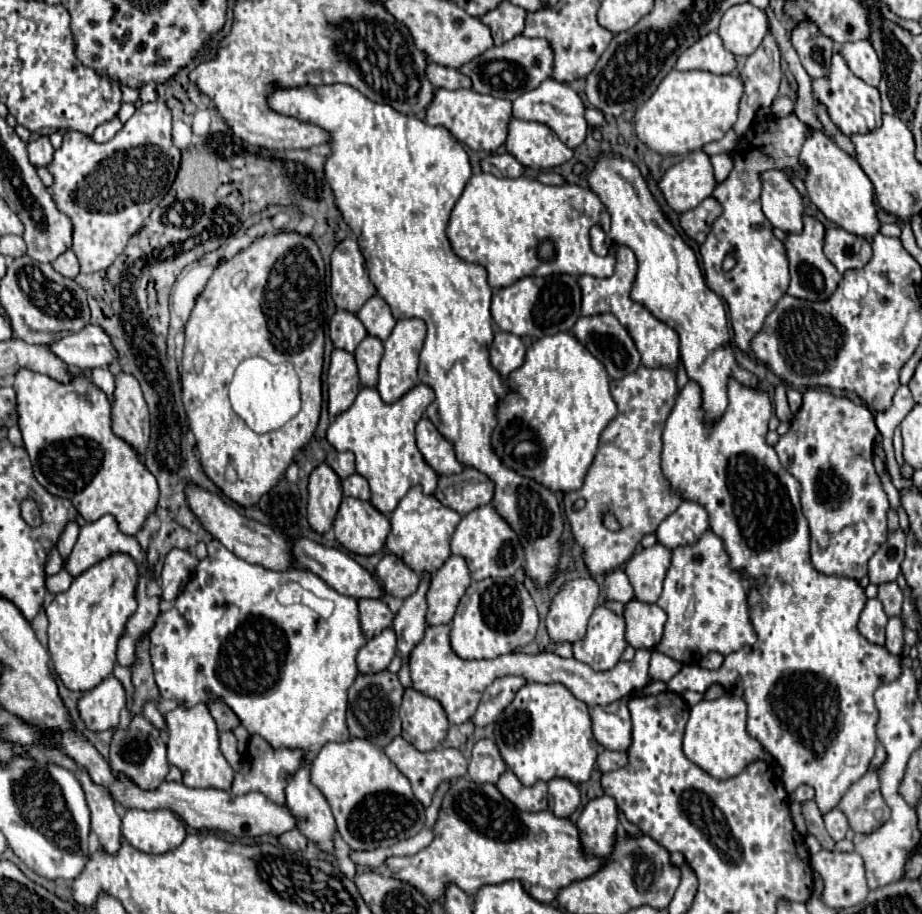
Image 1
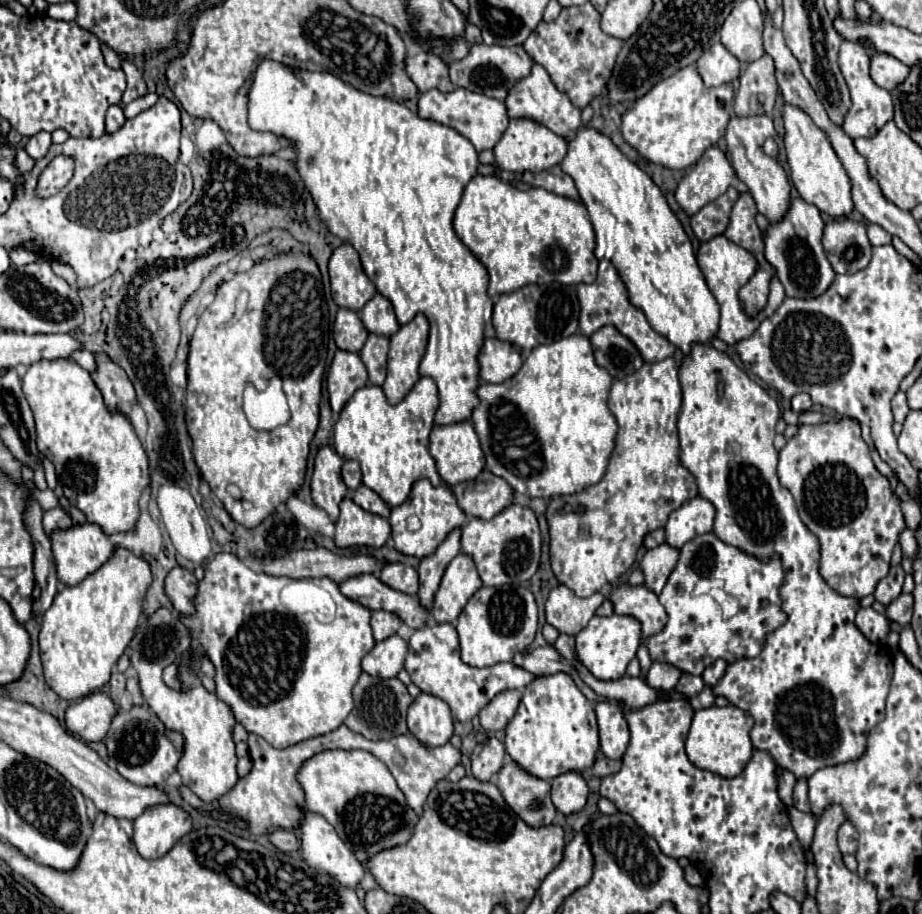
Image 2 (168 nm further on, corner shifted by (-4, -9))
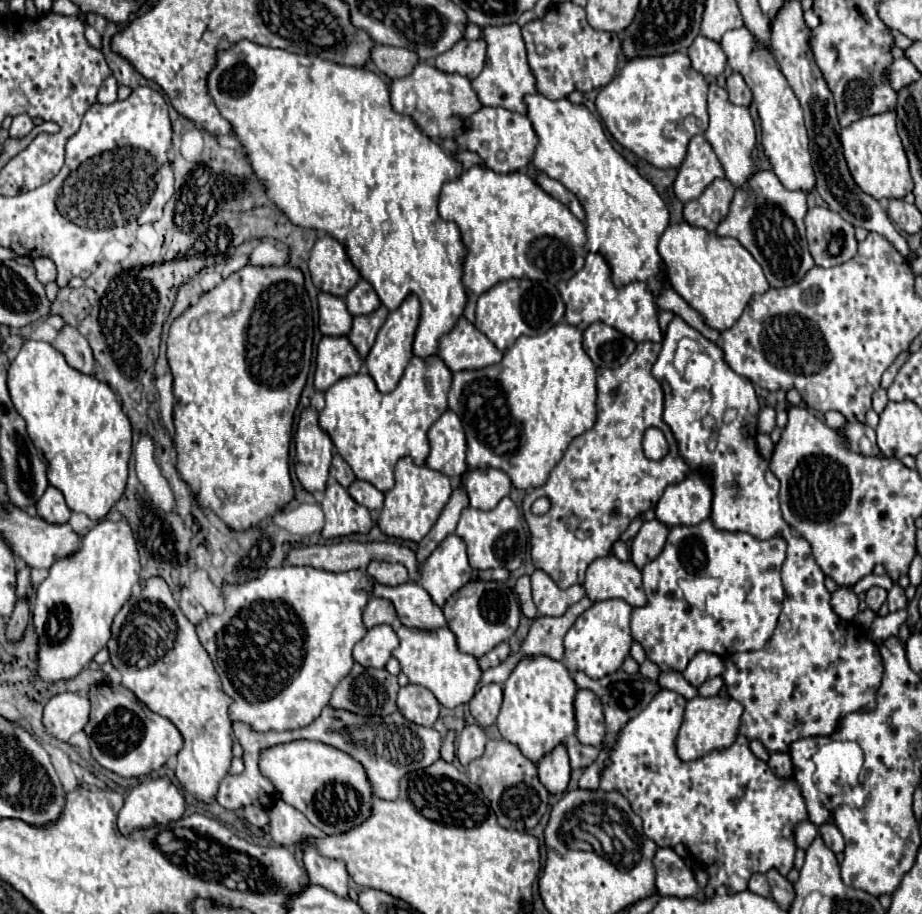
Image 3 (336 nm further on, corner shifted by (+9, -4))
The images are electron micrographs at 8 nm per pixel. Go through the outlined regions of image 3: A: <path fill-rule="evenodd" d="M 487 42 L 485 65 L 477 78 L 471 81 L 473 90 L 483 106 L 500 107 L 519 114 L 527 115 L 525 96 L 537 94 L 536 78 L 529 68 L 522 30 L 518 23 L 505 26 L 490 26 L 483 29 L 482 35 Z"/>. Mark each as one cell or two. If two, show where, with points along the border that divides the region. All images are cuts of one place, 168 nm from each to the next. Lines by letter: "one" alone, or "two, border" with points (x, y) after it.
A: one

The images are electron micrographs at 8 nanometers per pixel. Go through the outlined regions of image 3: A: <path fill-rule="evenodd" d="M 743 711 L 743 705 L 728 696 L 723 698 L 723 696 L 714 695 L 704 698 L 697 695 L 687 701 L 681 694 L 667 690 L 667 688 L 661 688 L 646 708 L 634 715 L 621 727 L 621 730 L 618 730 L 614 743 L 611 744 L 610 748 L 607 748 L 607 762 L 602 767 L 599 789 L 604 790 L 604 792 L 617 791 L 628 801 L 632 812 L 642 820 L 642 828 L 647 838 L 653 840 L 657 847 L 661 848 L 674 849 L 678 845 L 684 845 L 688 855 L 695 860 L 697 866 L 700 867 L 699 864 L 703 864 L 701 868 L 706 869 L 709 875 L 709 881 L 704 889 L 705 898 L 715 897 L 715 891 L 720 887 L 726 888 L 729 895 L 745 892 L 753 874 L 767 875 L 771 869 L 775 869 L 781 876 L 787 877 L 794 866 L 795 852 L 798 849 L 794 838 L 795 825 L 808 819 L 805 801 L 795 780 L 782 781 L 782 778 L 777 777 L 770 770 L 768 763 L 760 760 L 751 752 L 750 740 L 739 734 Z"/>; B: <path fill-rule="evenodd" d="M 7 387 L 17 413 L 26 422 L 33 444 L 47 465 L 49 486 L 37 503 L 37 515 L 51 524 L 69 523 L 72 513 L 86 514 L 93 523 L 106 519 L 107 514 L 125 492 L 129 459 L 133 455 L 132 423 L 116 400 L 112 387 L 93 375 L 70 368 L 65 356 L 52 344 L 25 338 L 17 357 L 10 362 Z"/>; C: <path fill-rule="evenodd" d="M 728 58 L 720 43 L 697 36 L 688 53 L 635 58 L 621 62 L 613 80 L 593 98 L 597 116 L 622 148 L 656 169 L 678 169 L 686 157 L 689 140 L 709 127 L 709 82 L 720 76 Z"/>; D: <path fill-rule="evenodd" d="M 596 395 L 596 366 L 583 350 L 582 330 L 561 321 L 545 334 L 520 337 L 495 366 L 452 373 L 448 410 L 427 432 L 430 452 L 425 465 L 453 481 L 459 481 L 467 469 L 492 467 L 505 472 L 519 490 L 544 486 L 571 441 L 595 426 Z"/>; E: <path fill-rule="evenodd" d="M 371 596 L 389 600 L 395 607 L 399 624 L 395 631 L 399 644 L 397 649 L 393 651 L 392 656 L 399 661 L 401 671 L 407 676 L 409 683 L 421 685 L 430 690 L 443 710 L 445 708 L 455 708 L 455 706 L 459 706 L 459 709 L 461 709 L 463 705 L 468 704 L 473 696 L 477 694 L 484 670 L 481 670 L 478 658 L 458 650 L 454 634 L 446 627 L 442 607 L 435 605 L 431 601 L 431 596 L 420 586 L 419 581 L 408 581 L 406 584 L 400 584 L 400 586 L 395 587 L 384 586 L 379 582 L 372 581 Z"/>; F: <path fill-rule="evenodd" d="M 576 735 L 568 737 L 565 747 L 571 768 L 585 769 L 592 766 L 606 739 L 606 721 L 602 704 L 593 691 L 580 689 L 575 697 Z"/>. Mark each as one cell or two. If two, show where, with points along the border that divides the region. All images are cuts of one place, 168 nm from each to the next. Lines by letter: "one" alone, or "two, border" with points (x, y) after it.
A: two, border (688, 701), (674, 742), (676, 753), (685, 761), (723, 749), (740, 735)
B: two, border (49, 485), (55, 487), (62, 494), (66, 505), (72, 512)
C: two, border (688, 53), (687, 60), (691, 66), (709, 80)
D: two, border (448, 409), (459, 418), (462, 425), (466, 444), (465, 458), (468, 468)
E: two, border (399, 625), (402, 624), (420, 629), (445, 627)
F: two, border (574, 736), (582, 743), (599, 748)

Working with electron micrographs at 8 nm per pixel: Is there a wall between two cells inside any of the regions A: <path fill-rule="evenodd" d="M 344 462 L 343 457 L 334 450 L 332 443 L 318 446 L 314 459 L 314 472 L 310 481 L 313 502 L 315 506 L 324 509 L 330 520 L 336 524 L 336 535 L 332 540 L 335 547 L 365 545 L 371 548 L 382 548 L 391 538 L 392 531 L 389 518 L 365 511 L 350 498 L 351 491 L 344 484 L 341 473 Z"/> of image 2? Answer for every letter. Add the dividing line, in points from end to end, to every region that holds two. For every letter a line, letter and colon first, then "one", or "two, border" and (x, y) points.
A: two, border (349, 497), (345, 497), (338, 504), (338, 514), (335, 522)

